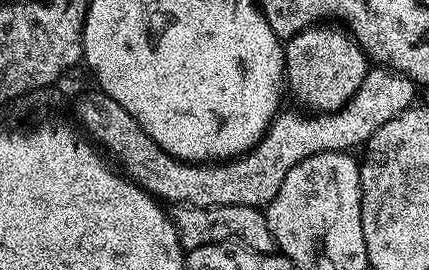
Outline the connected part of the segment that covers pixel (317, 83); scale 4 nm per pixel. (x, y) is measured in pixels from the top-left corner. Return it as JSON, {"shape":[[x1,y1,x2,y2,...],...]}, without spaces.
{"shape":[[338,26,305,28,284,44,285,87,311,113,337,112,360,90,368,71,368,57,349,31]]}

